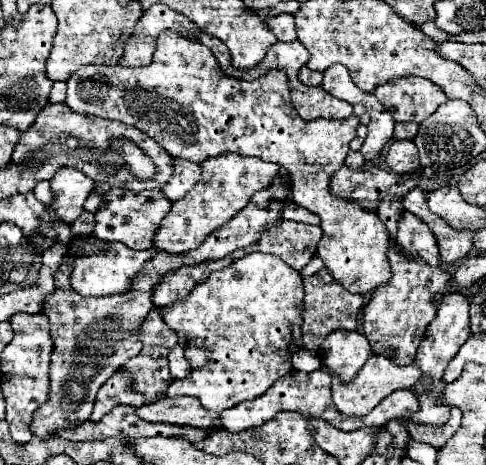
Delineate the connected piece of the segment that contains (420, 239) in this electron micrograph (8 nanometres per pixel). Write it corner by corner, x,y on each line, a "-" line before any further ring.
404,211
398,221
396,243
404,253
422,257
432,267
440,265
440,249
436,245
436,237
432,237
432,231
428,229
428,225
424,225
424,221
408,211

